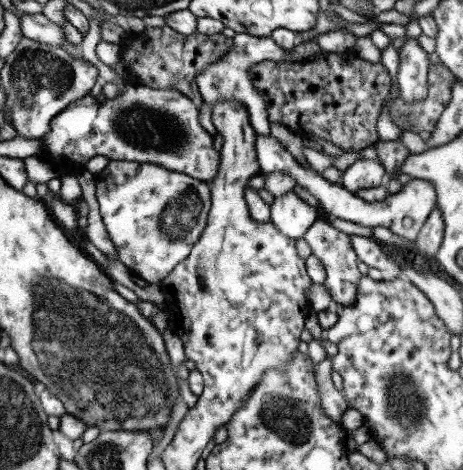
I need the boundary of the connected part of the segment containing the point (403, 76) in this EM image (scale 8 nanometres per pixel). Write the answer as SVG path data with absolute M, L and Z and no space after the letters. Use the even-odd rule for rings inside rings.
M405 37L397 53L397 94L407 105L415 105L423 101L428 92L426 75L430 61L429 54L425 53L415 37Z

